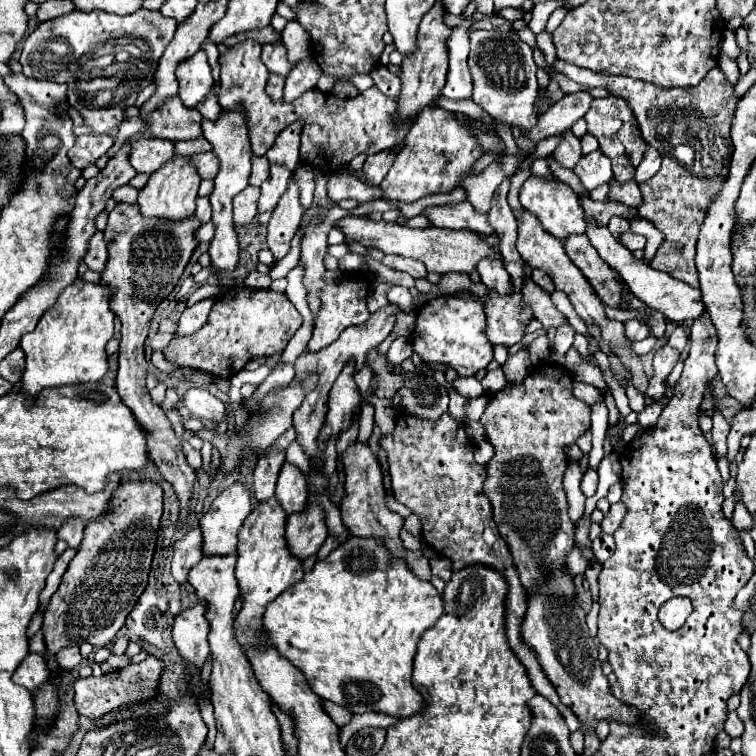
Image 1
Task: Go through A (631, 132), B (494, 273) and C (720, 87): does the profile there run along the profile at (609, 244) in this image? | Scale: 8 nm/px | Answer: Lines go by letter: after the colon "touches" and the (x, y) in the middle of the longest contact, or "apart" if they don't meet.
A: apart
B: apart
C: touches (673, 277)

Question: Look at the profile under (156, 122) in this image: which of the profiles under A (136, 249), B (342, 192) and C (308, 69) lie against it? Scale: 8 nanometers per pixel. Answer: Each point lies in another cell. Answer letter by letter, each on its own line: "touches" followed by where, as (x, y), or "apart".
A: apart
B: apart
C: apart

